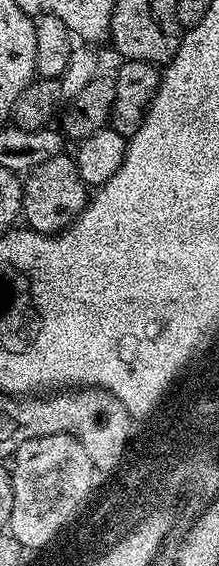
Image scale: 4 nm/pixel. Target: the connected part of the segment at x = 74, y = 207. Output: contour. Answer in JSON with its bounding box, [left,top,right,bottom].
[21,154,87,235]

